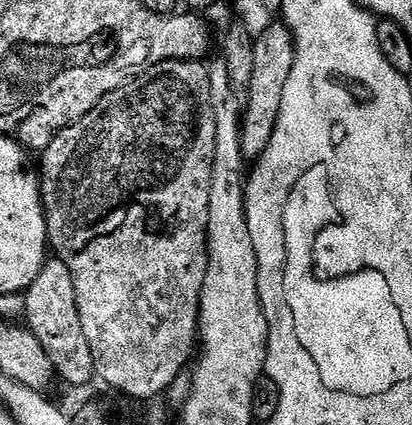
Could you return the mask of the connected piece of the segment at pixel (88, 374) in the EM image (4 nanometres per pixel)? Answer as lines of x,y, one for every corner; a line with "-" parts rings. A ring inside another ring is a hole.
33,289
24,296
24,326
43,345
54,370
73,387
85,387
94,382
95,368
91,345
87,345
87,337
83,335
83,325
79,321
77,298
71,289
65,291
37,291
-
29,295
29,296
28,296

